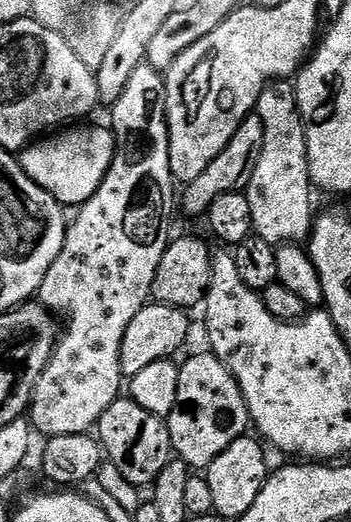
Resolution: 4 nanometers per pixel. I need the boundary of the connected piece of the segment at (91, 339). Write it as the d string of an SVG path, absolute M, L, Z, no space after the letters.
M146 63L139 65L129 76L129 83L125 84L125 91L122 92L121 97L117 99L115 105L110 106L109 113L111 113L109 125L115 135L115 158L101 183L101 187L97 187L95 194L84 205L78 206L76 213L79 214L73 217L73 220L67 226L67 234L65 235L65 243L61 247L61 255L57 255L57 259L53 259L53 267L49 267L49 271L45 275L37 294L38 304L45 306L46 309L51 310L52 314L58 315L60 318L62 318L61 316L67 317L67 333L60 332L58 334L55 347L51 351L49 363L45 367L45 371L41 371L41 379L37 379L35 389L31 392L29 420L32 430L38 436L40 433L43 439L50 439L57 435L91 433L98 426L101 415L105 415L105 410L121 395L122 389L119 388L122 385L124 388L125 385L123 368L121 367L121 339L125 339L125 327L129 327L129 323L133 323L133 315L137 315L137 311L141 311L143 306L152 300L151 288L153 287L153 279L157 275L157 267L161 267L161 255L165 255L167 246L173 240L171 216L174 215L175 209L177 213L177 189L175 193L177 182L171 176L171 164L169 163L167 83L164 74L160 70L154 69L152 65Z

